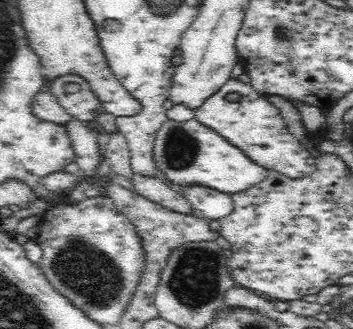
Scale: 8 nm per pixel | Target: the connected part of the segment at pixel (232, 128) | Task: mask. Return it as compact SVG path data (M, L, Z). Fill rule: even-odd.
M240 78L228 79L218 90L209 94L206 99L193 109L193 119L196 120L196 122L212 130L212 132L224 139L230 146L239 150L248 161L252 162L252 164L257 164L261 169L267 172L272 170L282 174L284 180L295 180L308 177L312 170L315 169L315 157L312 156L312 152L308 150L308 146L304 146L304 142L290 132L290 126L288 126L286 120L282 118L280 108L277 108L274 104L266 100L266 96L260 96L260 92L252 88L250 84L242 82ZM228 92L238 92L241 96L239 101L225 100L224 96Z

